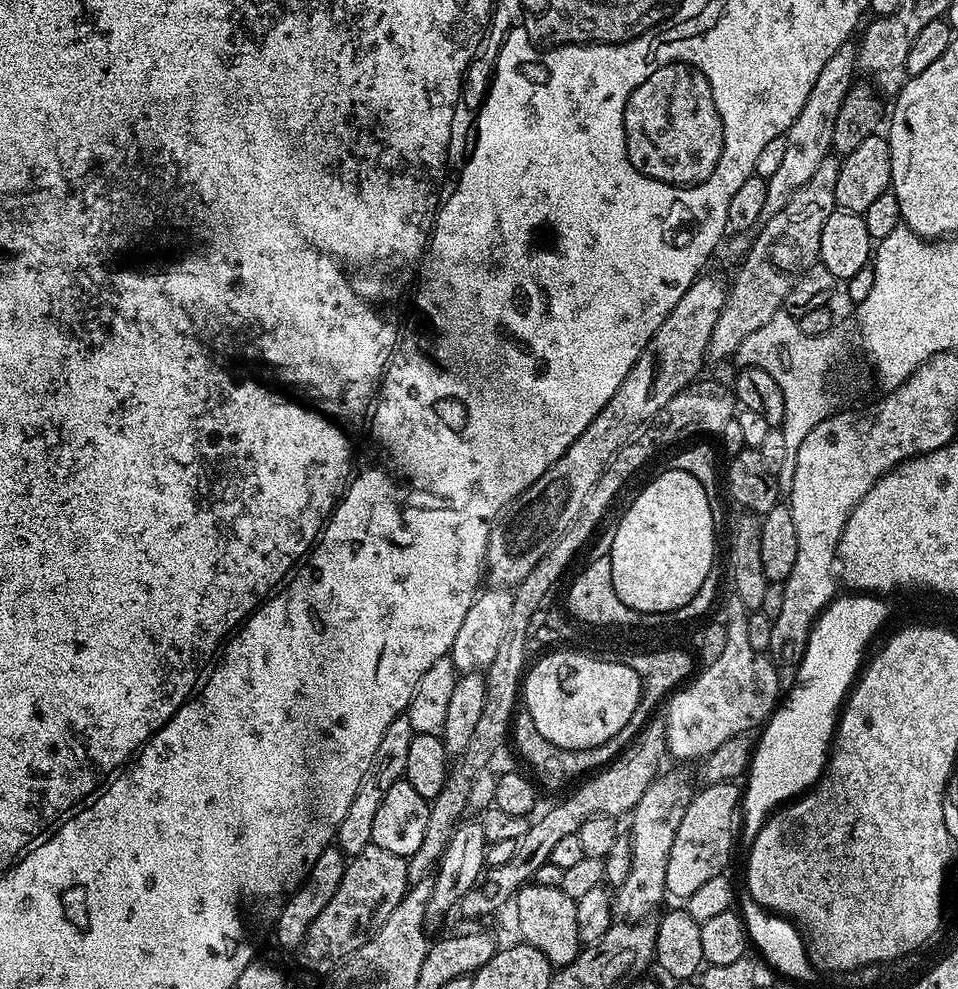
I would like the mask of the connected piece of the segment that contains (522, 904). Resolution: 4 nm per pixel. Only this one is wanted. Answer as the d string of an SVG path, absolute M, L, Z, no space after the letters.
M529 882L517 890L515 908L516 928L520 931L519 939L523 943L534 946L534 950L542 950L542 954L546 954L548 961L557 969L564 968L574 962L574 958L578 958L582 947L578 938L578 910L570 894L554 886Z

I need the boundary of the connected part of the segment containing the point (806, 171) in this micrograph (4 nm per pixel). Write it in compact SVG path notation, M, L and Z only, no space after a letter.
M846 43L840 47L834 54L834 58L830 58L826 62L826 66L822 66L822 74L818 74L818 82L811 84L810 98L806 98L806 106L802 106L802 114L798 114L798 118L794 118L794 122L789 125L786 131L786 152L782 162L779 163L778 170L767 179L769 189L785 188L785 193L791 194L802 186L806 186L806 182L810 182L814 170L818 170L818 166L823 162L825 156L829 155L832 147L832 135L834 134L834 118L838 118L838 110L846 98L848 89L854 83L852 74L855 74L856 69L856 48L851 43Z

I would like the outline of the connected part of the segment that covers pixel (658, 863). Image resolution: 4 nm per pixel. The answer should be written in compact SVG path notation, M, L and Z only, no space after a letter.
M665 771L656 777L655 782L638 798L638 806L630 813L632 820L632 862L630 874L626 874L626 882L615 889L612 902L612 915L620 922L647 920L652 911L666 900L666 862L670 858L670 846L674 846L674 834L678 834L678 825L686 814L686 806L690 806L694 788L688 785L684 776L676 772Z

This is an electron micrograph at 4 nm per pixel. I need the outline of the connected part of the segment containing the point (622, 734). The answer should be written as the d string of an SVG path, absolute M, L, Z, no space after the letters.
M643 711L635 712L630 718L630 722L626 722L626 726L622 726L622 730L618 730L618 734L614 734L614 738L602 742L602 746L594 746L586 750L566 750L562 746L554 746L554 742L542 738L542 734L538 734L535 730L527 730L528 732L517 734L516 748L520 751L521 758L532 767L533 773L531 772L531 775L538 781L541 789L564 787L567 789L573 782L611 764L636 737L637 732L644 727L646 723L646 716L644 715Z

